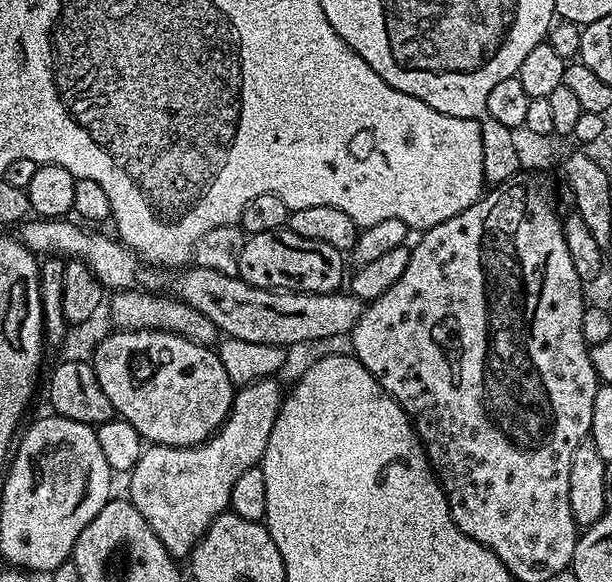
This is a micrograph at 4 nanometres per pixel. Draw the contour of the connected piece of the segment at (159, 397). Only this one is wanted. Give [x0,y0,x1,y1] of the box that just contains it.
[93,329,237,447]

